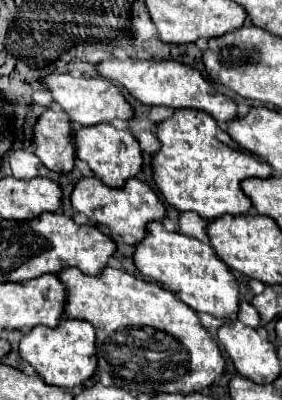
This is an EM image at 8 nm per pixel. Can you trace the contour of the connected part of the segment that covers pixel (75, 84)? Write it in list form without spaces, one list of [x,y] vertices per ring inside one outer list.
[[[49,74],[41,78],[41,86],[51,92],[53,100],[69,114],[71,122],[77,126],[93,126],[99,122],[111,122],[113,118],[129,120],[133,116],[133,108],[123,98],[121,90],[107,78],[75,78],[71,74]]]

